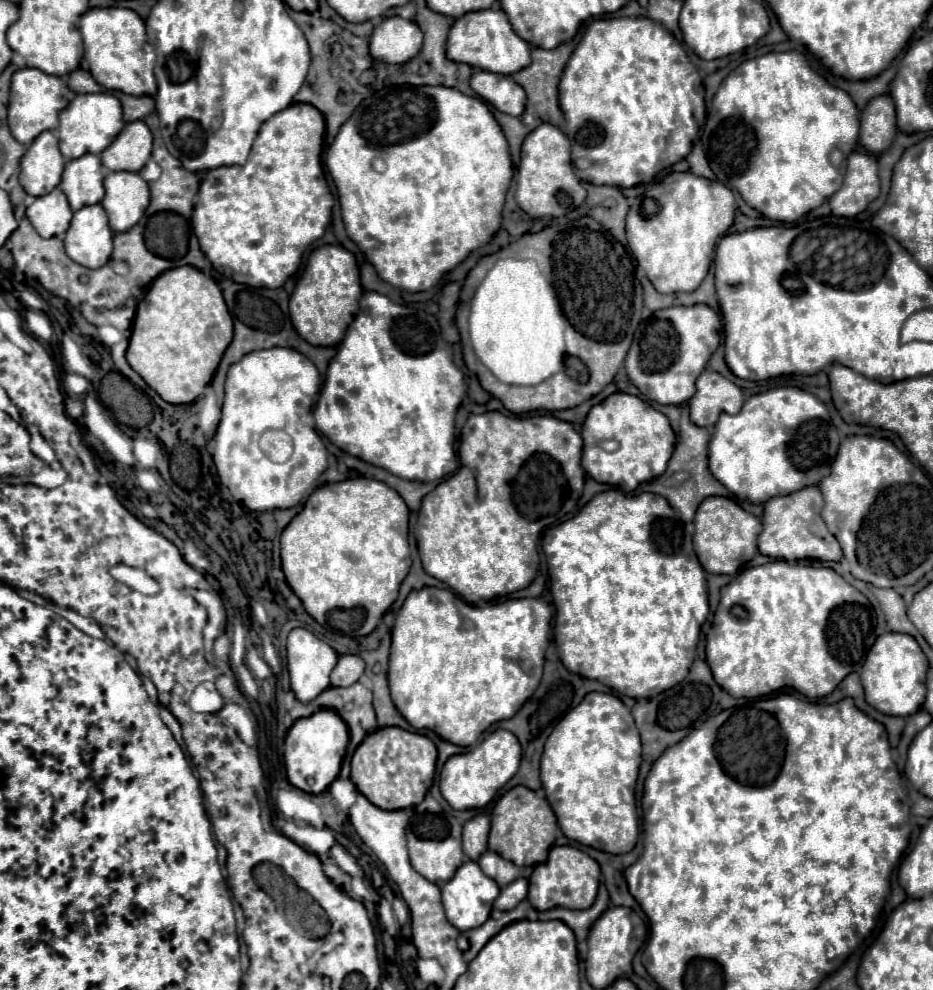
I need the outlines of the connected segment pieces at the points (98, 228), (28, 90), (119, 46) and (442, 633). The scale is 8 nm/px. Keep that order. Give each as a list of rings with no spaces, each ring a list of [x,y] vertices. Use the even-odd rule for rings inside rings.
[[[100,204],[84,206],[74,212],[64,236],[66,254],[86,268],[100,268],[110,260],[112,236],[104,208]]]
[[[36,68],[16,70],[12,76],[10,106],[7,111],[7,124],[10,126],[12,136],[22,144],[30,144],[40,132],[56,130],[60,110],[64,110],[74,96],[76,94],[68,88],[68,84],[60,76],[50,76]]]
[[[90,8],[80,18],[80,34],[84,40],[83,66],[92,72],[98,84],[108,90],[120,90],[132,96],[154,96],[156,80],[152,78],[152,62],[146,52],[144,20],[128,8]]]
[[[446,588],[412,590],[392,626],[388,684],[398,712],[414,728],[434,730],[458,746],[474,744],[490,724],[512,718],[540,684],[544,652],[550,642],[550,618],[552,610],[542,598],[478,606],[464,602]]]

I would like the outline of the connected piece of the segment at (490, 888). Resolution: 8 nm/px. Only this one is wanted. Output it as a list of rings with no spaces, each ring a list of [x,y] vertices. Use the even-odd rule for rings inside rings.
[[[474,860],[464,862],[456,870],[456,874],[442,886],[442,902],[444,902],[444,910],[446,910],[448,922],[452,926],[456,926],[460,932],[466,932],[466,930],[482,926],[490,916],[492,902],[496,900],[498,892],[500,892],[498,884],[492,878],[484,876],[484,872],[480,872],[480,866]]]

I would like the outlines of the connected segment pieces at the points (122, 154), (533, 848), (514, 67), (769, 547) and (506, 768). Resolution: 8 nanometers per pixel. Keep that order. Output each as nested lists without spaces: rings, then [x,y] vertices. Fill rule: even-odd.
[[[128,122],[124,132],[100,154],[108,170],[140,172],[152,154],[152,132],[144,122]]]
[[[514,786],[504,796],[500,796],[492,808],[492,830],[488,848],[518,866],[534,866],[548,858],[548,850],[556,840],[556,830],[556,816],[546,798],[538,796],[526,786]]]
[[[504,10],[468,12],[454,22],[448,34],[448,58],[496,74],[514,74],[530,64],[530,44],[514,30]]]
[[[806,486],[802,490],[796,490],[786,496],[774,496],[768,502],[764,502],[764,514],[762,514],[762,526],[764,530],[758,536],[758,550],[770,558],[780,560],[842,560],[842,548],[838,540],[828,532],[826,524],[822,522],[822,506],[824,498],[818,490],[818,486]]]
[[[494,730],[482,742],[472,746],[468,752],[454,754],[446,760],[440,772],[440,792],[444,800],[454,810],[470,810],[470,808],[484,808],[500,790],[502,786],[518,772],[520,766],[520,742],[510,730]]]

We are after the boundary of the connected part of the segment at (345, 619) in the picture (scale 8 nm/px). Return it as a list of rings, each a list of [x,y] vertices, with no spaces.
[[[362,476],[324,484],[310,494],[304,510],[284,528],[280,546],[286,582],[320,626],[346,636],[366,636],[376,628],[382,614],[396,600],[398,588],[410,570],[409,513],[396,490],[380,480]]]

